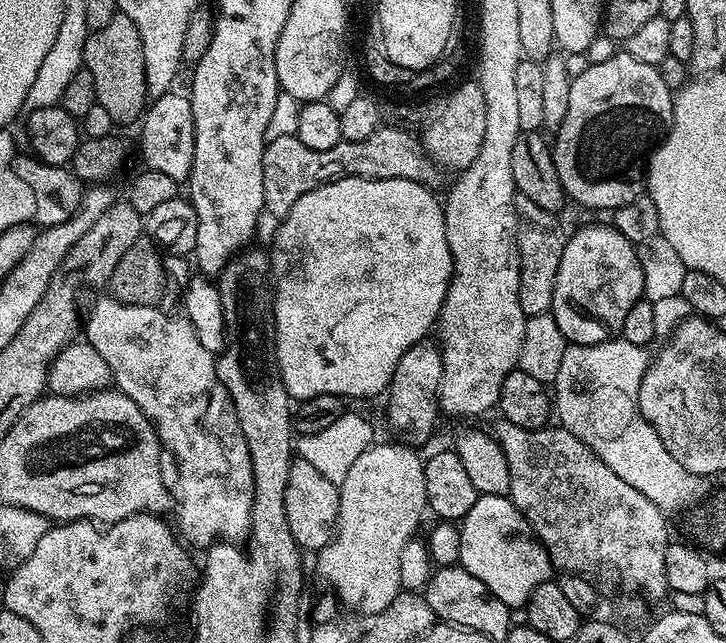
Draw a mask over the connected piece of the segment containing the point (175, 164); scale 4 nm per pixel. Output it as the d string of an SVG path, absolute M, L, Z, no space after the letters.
M173 90L155 97L143 109L142 119L139 121L140 128L140 156L144 159L143 167L150 172L158 174L166 174L170 178L174 178L178 182L187 181L192 163L194 162L194 110L192 109L192 101L187 95L184 96L179 90Z

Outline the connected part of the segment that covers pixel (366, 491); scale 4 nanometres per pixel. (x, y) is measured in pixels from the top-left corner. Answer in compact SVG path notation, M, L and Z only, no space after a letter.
M403 442L396 444L373 443L346 473L346 478L338 485L340 489L340 509L336 519L332 541L317 551L315 571L340 595L340 600L348 608L361 612L364 618L371 618L379 611L385 610L394 601L402 589L398 566L402 562L402 546L409 538L417 535L416 527L420 524L428 508L426 498L426 474L424 460L415 447Z

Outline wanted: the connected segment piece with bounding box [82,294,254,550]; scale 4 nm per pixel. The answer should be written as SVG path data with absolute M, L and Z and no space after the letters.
M104 294L101 300L93 302L88 316L86 312L82 332L88 335L85 336L86 343L102 354L102 362L106 362L112 372L115 387L125 392L144 411L155 426L161 445L167 451L169 448L176 459L174 524L179 535L193 549L199 550L207 550L217 542L247 541L252 529L252 459L242 426L238 426L232 399L218 378L213 353L198 342L198 334L194 334L188 319L179 315L167 316L160 310L150 304L123 304L121 300L113 300L111 295Z

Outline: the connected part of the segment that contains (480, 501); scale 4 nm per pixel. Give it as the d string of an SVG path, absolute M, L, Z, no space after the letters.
M477 495L474 506L470 506L464 515L459 531L459 567L474 574L474 578L485 584L486 590L502 598L508 608L523 609L530 594L553 579L554 569L548 549L537 540L526 518L508 496Z

